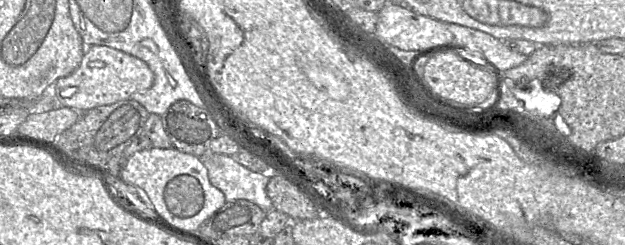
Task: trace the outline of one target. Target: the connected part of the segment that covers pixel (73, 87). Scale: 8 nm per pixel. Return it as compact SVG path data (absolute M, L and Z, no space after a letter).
M105 45L86 47L79 66L70 75L59 78L53 86L57 104L80 113L130 99L133 93L149 89L154 74L141 59Z

